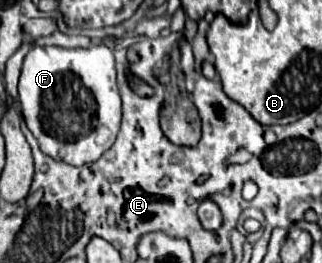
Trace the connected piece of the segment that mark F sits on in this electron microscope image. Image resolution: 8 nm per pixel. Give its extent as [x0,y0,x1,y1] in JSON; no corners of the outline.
[18,44,122,166]

